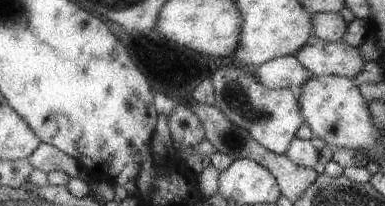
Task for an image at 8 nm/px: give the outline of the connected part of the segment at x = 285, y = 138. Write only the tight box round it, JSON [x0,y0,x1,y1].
[210,61,304,155]

